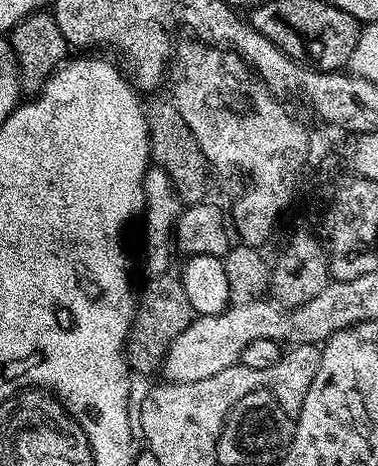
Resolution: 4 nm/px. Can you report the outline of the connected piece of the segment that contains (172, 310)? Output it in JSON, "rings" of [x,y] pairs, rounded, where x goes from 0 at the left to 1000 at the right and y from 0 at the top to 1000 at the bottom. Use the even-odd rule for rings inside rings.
{"rings":[[[447,582],[415,594],[384,601],[381,622],[373,618],[360,648],[360,678],[349,685],[349,700],[339,712],[333,734],[333,764],[339,790],[352,803],[402,800],[434,781],[434,764],[460,736],[460,727],[511,685],[503,642],[492,642],[492,624],[481,624],[481,607],[463,584]]]}

